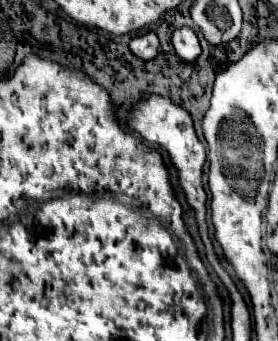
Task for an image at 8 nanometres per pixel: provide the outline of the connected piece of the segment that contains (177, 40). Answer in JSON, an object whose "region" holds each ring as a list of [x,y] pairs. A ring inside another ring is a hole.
{"region":[[[180,27],[174,31],[172,35],[172,45],[178,53],[178,57],[182,61],[190,61],[190,59],[196,59],[200,53],[202,53],[202,47],[200,47],[200,41],[196,37],[196,33],[190,29],[190,27]]]}

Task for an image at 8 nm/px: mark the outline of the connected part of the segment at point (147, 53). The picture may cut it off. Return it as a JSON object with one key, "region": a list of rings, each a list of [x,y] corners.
{"region":[[[148,31],[148,33],[138,35],[138,37],[134,37],[134,39],[130,41],[130,51],[132,51],[136,57],[148,61],[148,59],[152,59],[152,57],[156,55],[158,45],[160,45],[160,43],[158,43],[156,33]]]}

